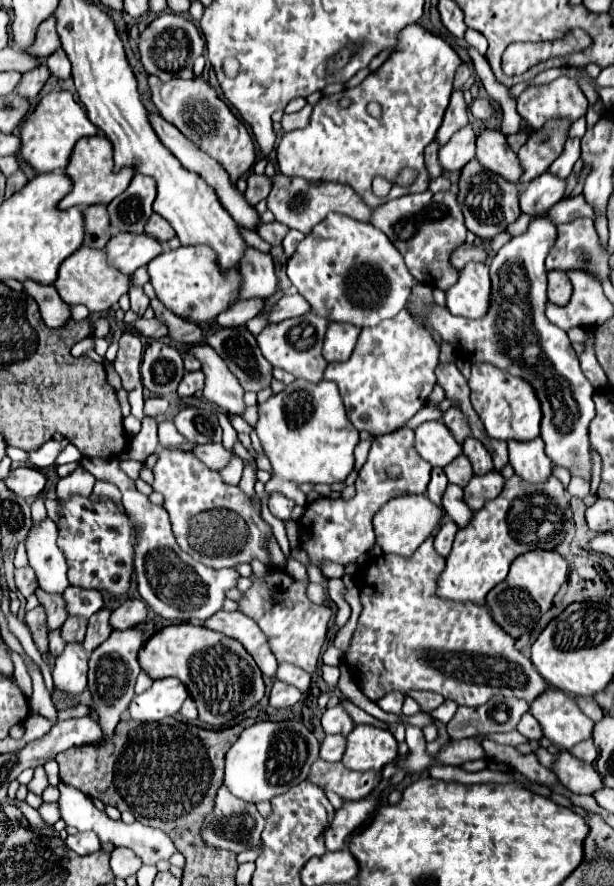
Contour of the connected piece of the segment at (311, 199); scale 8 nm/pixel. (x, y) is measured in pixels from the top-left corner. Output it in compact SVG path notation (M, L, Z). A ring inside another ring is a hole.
M280 173L274 175L274 185L268 195L268 209L274 213L276 221L284 223L290 229L302 231L304 235L308 235L312 231L312 227L318 225L332 211L348 215L358 221L370 221L370 213L372 213L372 209L362 201L362 197L358 197L354 193L354 189L350 189L350 185L326 183L326 181L324 183L306 181L302 177L286 177Z

